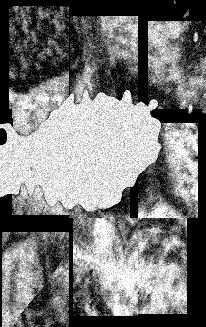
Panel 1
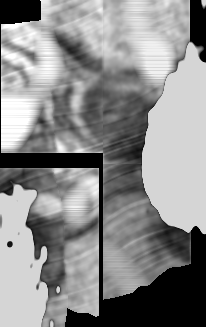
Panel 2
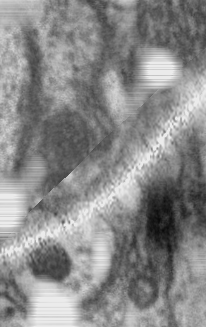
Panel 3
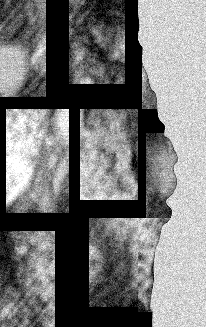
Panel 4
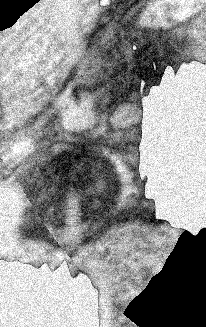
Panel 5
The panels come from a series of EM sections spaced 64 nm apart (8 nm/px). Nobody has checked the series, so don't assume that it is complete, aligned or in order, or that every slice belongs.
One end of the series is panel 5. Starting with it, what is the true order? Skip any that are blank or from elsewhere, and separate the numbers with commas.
5, 2, 1, 3, 4

